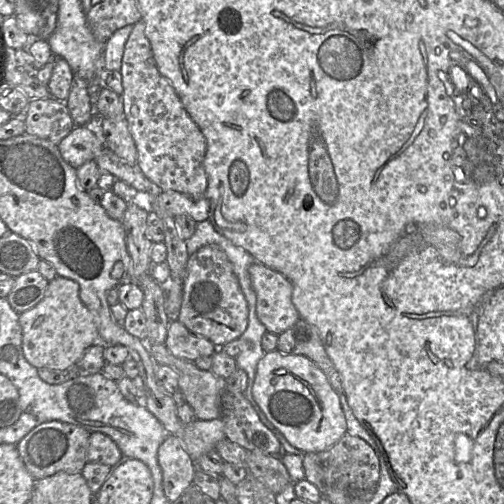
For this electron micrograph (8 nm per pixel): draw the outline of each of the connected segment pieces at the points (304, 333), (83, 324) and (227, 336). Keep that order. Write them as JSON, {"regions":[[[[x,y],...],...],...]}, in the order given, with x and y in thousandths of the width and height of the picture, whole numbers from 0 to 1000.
{"regions":[[[[595,631],[583,647],[552,667],[550,694],[562,702],[601,704],[609,708],[639,734],[663,776],[669,782],[675,778],[685,784],[675,744],[641,687],[629,651],[607,635]]],[[[117,546],[95,558],[89,583],[67,609],[38,623],[50,712],[73,732],[135,736],[196,675],[188,629],[165,603],[153,560]]],[[[413,484],[377,506],[353,635],[379,659],[411,671],[437,690],[476,671],[492,647],[492,627],[490,595],[448,500],[431,484]]]]}

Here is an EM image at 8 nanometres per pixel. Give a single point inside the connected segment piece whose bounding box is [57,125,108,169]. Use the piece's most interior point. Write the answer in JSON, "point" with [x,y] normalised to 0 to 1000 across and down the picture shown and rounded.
{"point":[161,288]}

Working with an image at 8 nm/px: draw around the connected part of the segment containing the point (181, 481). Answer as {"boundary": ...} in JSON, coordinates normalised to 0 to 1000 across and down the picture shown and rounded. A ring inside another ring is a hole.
{"boundary":[[[331,863],[313,891],[313,917],[321,933],[325,980],[345,998],[381,960],[389,921],[355,869]]]}

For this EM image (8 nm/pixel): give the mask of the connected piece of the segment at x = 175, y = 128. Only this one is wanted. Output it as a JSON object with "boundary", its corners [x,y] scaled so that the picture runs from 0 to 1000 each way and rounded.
{"boundary":[[[276,40],[266,48],[246,93],[242,129],[246,232],[272,296],[272,329],[284,345],[323,379],[351,379],[381,393],[407,391],[413,353],[405,331],[409,276],[389,242],[375,228],[341,167],[317,147],[288,69],[288,46]]]}

